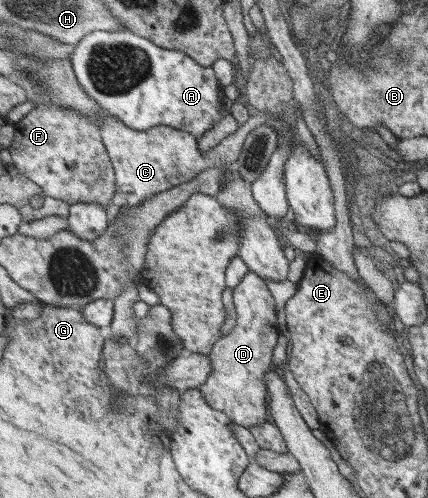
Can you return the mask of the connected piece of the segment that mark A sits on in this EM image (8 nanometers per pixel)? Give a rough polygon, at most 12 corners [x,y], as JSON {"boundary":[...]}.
{"boundary":[[132,30],[91,31],[69,60],[130,129],[200,139],[222,119],[211,67]]}

